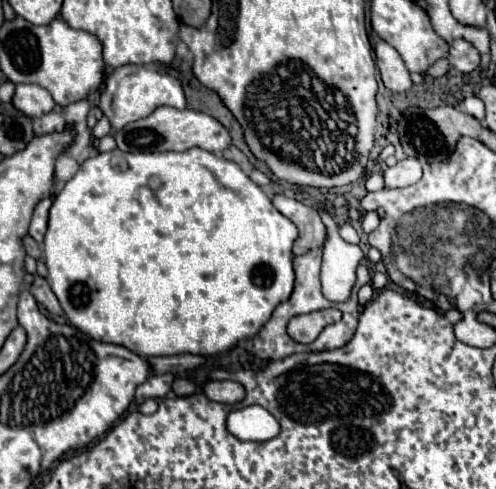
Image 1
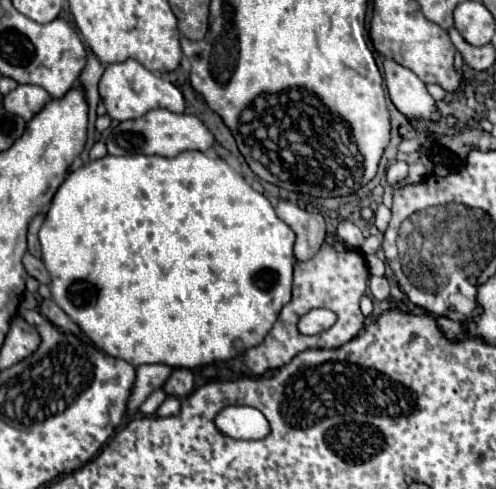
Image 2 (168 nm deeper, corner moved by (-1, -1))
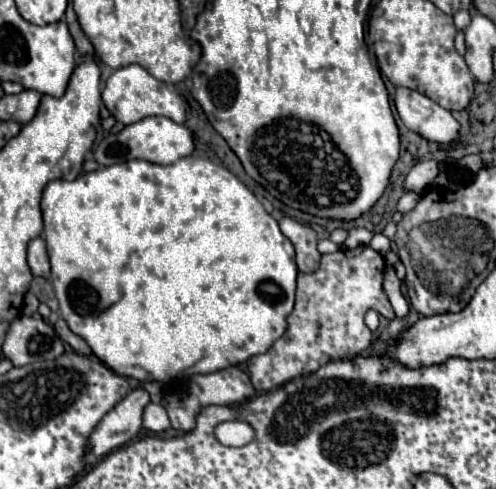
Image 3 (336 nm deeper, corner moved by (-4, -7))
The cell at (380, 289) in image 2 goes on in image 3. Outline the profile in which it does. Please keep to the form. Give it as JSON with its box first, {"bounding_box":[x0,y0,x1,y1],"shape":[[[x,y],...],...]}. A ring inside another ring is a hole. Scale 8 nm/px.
{"bounding_box":[384,267,408,317],"shape":[[[390,267],[384,273],[384,293],[386,293],[394,313],[398,317],[406,317],[408,315],[408,301],[406,301],[404,293],[402,293],[402,281],[396,277],[394,269],[390,269]]]}

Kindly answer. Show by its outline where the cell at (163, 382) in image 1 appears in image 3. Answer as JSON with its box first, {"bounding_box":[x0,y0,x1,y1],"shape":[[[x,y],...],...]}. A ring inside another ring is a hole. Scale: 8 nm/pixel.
{"bounding_box":[144,403,170,433],"shape":[[[150,403],[146,409],[144,409],[144,429],[148,431],[154,431],[154,433],[160,433],[160,431],[166,431],[170,427],[170,421],[168,421],[168,415],[166,415],[166,409],[158,403]]]}

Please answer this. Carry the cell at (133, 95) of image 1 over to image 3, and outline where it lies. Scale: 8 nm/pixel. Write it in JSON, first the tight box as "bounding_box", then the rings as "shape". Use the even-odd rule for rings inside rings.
{"bounding_box":[102,65,184,125],"shape":[[[128,65],[128,67],[116,69],[106,79],[106,85],[102,91],[102,101],[108,107],[108,111],[112,113],[112,117],[124,125],[142,121],[144,117],[152,117],[152,115],[162,115],[176,123],[184,123],[184,101],[174,85],[154,79],[140,65]]]}

